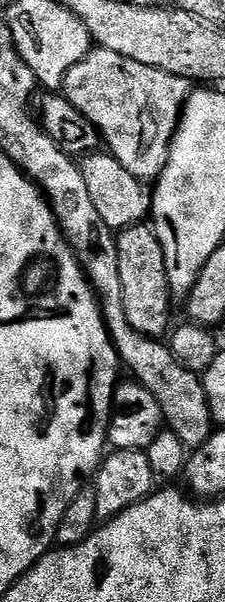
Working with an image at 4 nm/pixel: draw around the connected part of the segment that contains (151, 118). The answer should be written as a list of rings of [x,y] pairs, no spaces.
[[[95,46],[87,53],[69,74],[65,74],[62,95],[66,96],[78,112],[85,117],[87,123],[97,129],[106,151],[129,170],[139,180],[154,182],[158,180],[161,170],[167,161],[171,149],[171,140],[179,129],[179,117],[183,114],[183,106],[193,91],[192,81],[169,74],[153,66],[141,66],[141,62],[133,62],[133,58],[121,58],[121,54],[113,54],[113,50]]]

